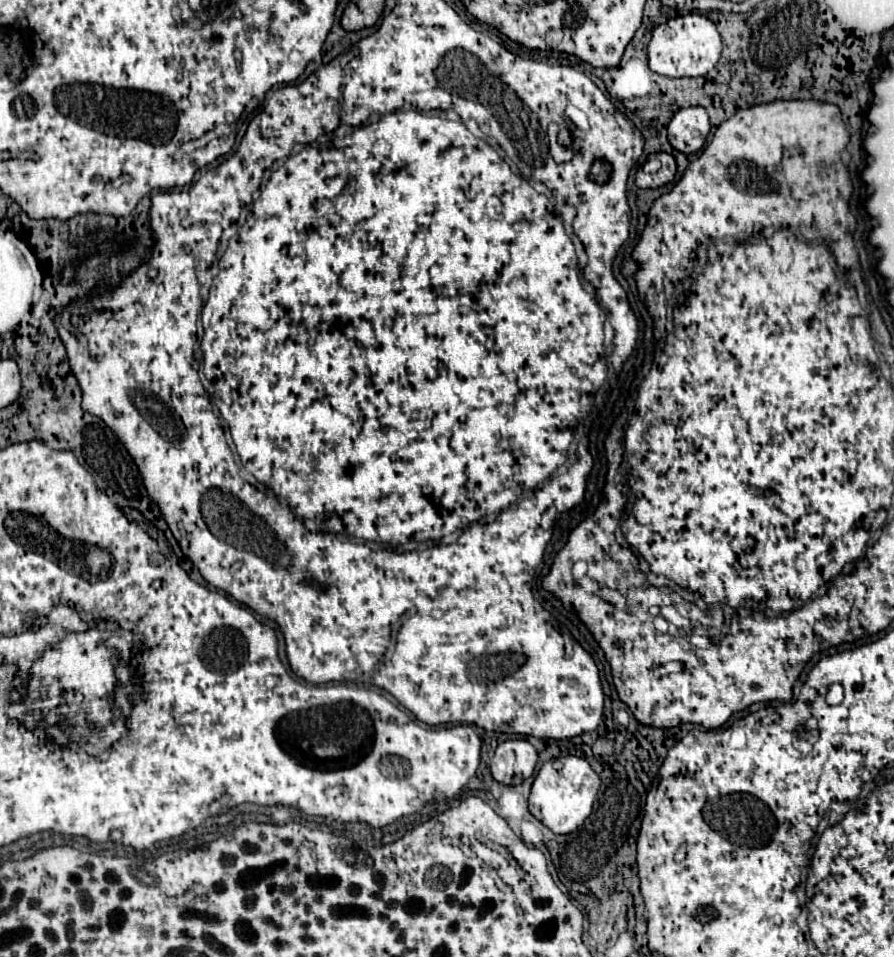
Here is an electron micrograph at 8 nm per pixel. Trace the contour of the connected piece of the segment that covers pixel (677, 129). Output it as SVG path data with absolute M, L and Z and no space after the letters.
M703 107L679 109L667 127L667 139L681 153L695 153L703 147L709 133L709 117Z

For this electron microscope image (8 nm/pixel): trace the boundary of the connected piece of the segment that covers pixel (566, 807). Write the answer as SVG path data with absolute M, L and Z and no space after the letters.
M569 755L569 757L547 761L543 763L543 767L539 769L533 781L531 795L529 795L529 811L553 833L573 833L589 817L599 785L601 781L597 773L591 769L591 765L583 757Z

